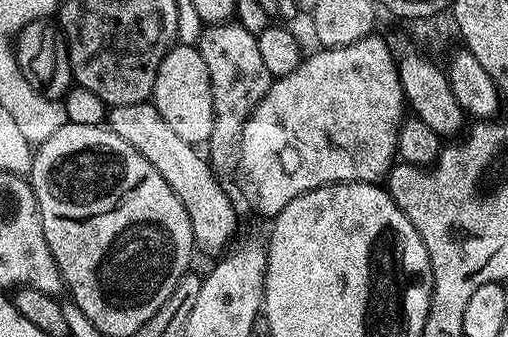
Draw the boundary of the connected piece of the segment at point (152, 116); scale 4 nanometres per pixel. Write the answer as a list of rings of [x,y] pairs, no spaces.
[[[152,101],[108,107],[107,125],[115,136],[127,140],[127,144],[131,144],[131,148],[135,148],[135,152],[139,152],[139,156],[143,156],[143,160],[147,160],[147,164],[167,180],[171,192],[179,196],[179,204],[187,208],[191,220],[193,245],[200,253],[202,250],[212,256],[220,255],[238,237],[237,210],[228,192],[221,187],[222,181],[209,165],[208,157],[198,147],[179,137],[168,126],[167,120],[159,116]]]

